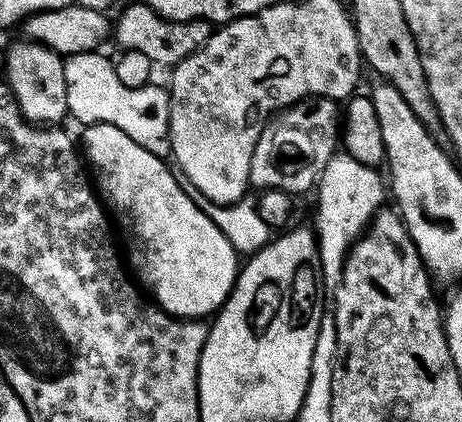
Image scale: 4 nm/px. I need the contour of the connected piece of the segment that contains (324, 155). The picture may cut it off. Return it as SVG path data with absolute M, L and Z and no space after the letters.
M311 97L291 107L283 107L267 122L252 153L250 187L259 192L286 191L299 197L313 188L322 175L324 165L336 153L340 143L340 107L333 99Z

